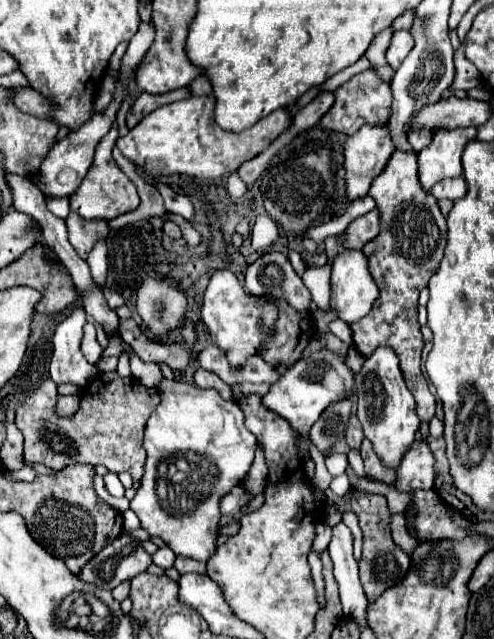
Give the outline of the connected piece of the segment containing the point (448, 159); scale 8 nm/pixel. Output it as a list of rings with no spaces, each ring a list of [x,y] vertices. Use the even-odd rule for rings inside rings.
[[[476,127],[470,129],[436,129],[432,143],[418,153],[418,175],[426,191],[444,177],[460,177],[460,155],[468,141],[476,139]]]

